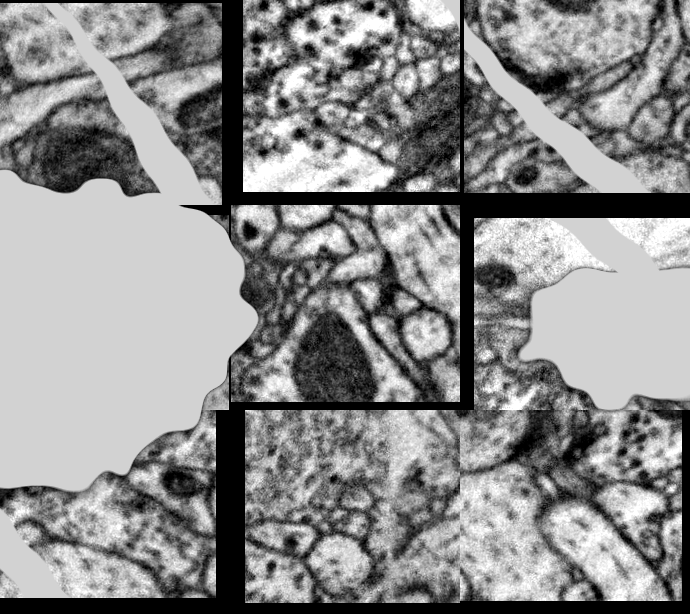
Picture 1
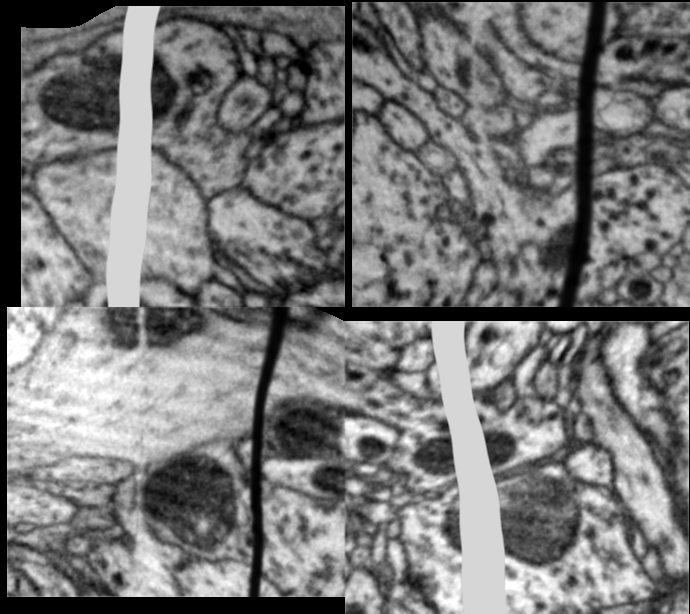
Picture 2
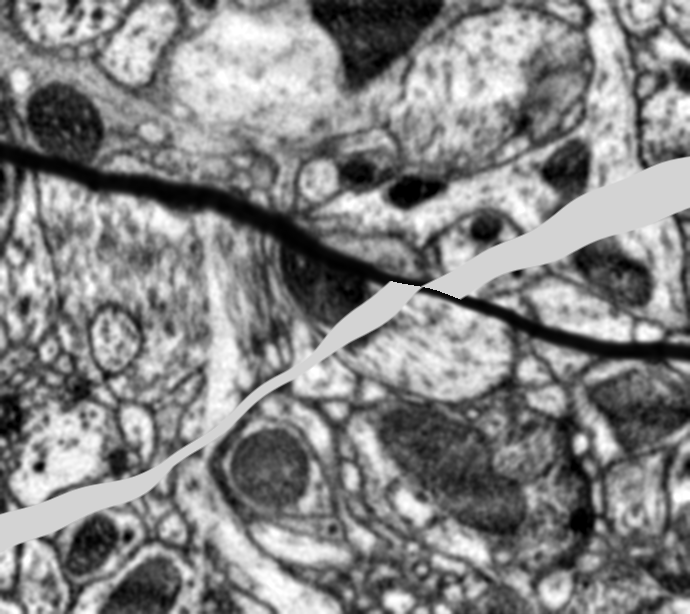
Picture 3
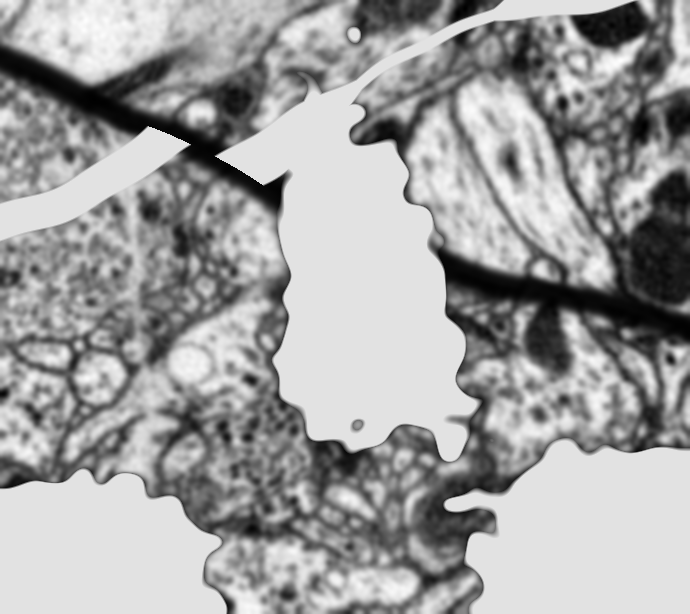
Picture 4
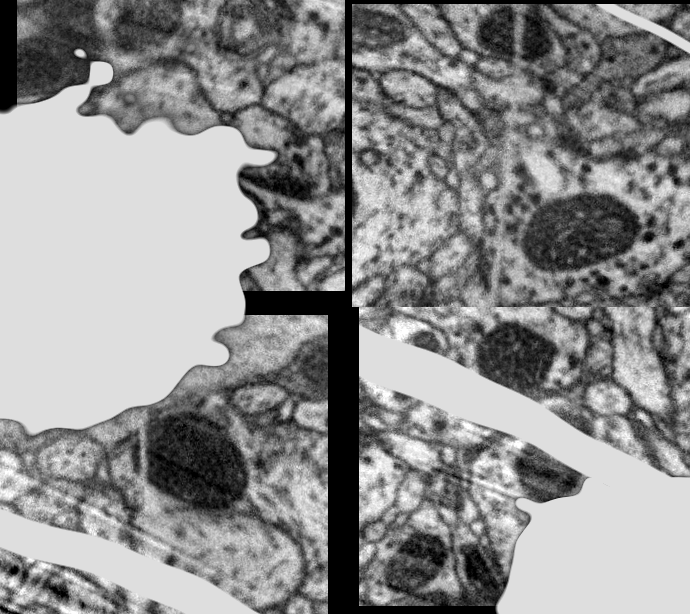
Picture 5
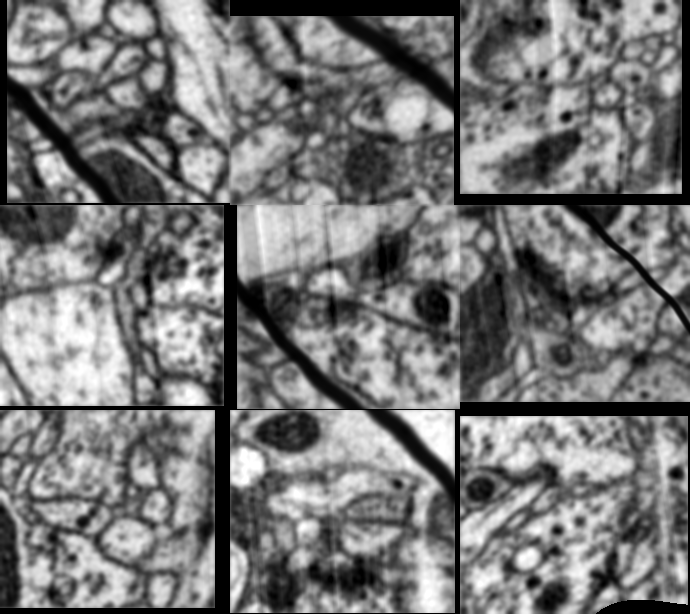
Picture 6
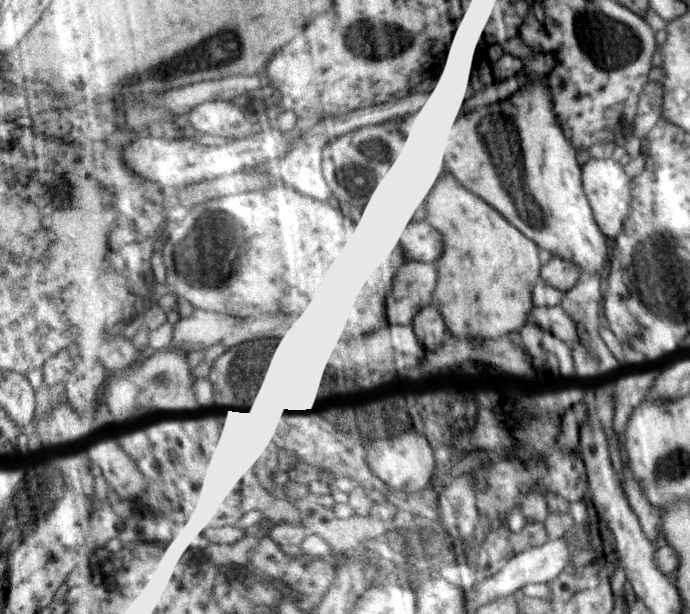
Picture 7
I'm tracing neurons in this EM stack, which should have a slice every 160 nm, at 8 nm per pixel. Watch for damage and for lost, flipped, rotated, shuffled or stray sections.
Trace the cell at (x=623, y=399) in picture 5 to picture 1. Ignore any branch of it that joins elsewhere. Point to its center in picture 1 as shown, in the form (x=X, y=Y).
(x=425, y=334)

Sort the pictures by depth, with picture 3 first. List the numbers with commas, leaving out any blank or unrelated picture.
3, 7, 4, 1, 6, 2, 5

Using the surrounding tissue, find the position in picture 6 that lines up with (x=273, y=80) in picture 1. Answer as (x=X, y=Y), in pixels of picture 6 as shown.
(x=556, y=52)

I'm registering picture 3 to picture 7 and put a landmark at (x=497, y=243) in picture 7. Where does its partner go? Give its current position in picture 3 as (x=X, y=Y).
(x=591, y=317)

